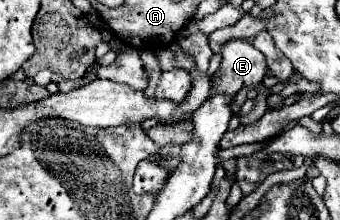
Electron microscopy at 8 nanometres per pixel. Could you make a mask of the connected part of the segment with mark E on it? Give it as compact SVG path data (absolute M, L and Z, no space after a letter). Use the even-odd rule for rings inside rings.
M232 39L222 47L222 63L220 63L220 69L216 73L216 75L220 75L220 79L214 81L210 91L212 93L226 93L228 101L232 101L236 91L262 83L266 69L268 67L266 67L266 61L264 61L264 53L260 53L248 39Z

